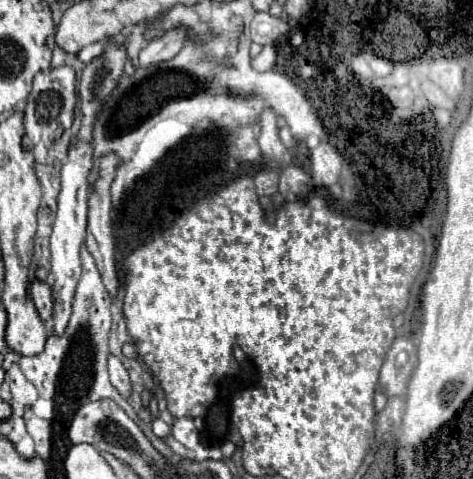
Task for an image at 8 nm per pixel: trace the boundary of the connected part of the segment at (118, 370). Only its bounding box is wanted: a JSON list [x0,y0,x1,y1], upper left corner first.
[108,356,132,398]

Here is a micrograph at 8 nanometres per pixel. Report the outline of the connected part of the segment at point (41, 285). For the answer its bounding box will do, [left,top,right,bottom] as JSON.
[30,280,52,322]

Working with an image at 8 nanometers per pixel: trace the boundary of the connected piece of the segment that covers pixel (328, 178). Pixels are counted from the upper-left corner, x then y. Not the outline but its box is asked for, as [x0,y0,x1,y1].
[310,142,340,186]

